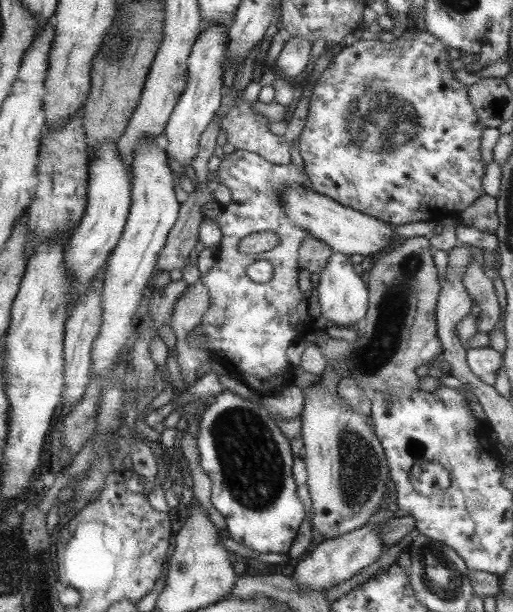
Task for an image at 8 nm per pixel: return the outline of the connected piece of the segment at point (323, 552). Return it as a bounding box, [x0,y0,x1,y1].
[289,522,384,591]

